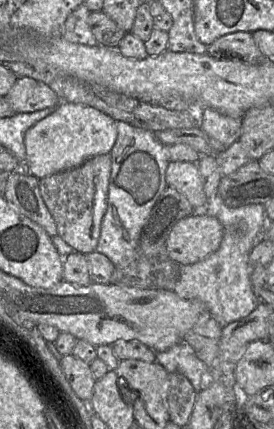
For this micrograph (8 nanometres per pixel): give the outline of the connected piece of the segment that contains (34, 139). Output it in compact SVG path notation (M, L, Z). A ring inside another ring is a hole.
M61 101L50 115L26 131L26 156L22 169L40 180L78 167L92 157L110 153L116 139L117 125L113 118L84 104Z

